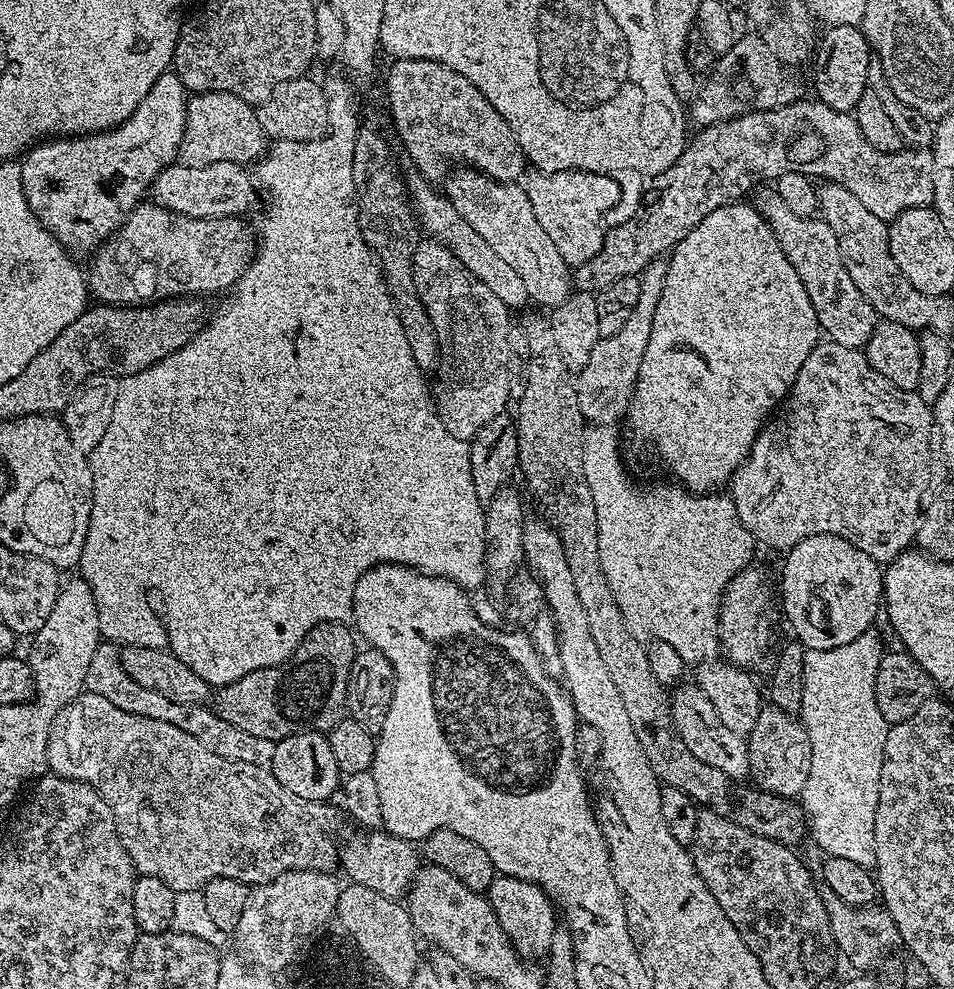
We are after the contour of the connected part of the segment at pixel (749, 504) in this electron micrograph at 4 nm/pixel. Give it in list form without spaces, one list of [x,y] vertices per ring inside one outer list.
[[[831,342],[817,343],[814,350],[810,350],[810,358],[802,362],[802,370],[798,370],[796,381],[792,383],[792,389],[788,391],[779,408],[769,415],[764,421],[756,440],[752,444],[752,449],[748,451],[745,460],[736,467],[732,473],[730,481],[730,499],[732,505],[736,507],[738,518],[746,530],[757,541],[769,544],[772,548],[787,550],[802,542],[802,538],[813,536],[814,534],[834,534],[846,538],[858,550],[870,554],[878,562],[893,560],[899,552],[909,551],[910,545],[916,539],[918,521],[922,516],[922,504],[920,499],[924,496],[924,487],[928,480],[928,443],[934,440],[934,412],[929,404],[922,402],[922,398],[917,392],[907,392],[901,388],[896,388],[874,366],[870,366],[867,356],[858,348],[850,346],[838,346]]]

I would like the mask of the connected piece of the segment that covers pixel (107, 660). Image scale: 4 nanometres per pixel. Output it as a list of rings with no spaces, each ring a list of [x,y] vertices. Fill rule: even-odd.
[[[101,642],[94,650],[90,658],[90,666],[86,666],[86,678],[84,686],[87,691],[99,694],[101,698],[106,698],[106,702],[114,702],[118,710],[126,710],[130,714],[138,714],[142,718],[167,719],[175,722],[186,734],[198,738],[206,750],[218,754],[218,758],[227,758],[230,762],[247,762],[249,766],[258,766],[259,768],[268,768],[274,758],[276,741],[270,738],[257,738],[255,734],[250,734],[247,730],[241,730],[238,726],[230,726],[217,716],[215,711],[198,704],[177,704],[169,707],[169,712],[164,712],[166,702],[162,694],[154,694],[154,690],[146,690],[146,686],[138,686],[130,674],[122,666],[120,657],[120,648],[112,642]]]

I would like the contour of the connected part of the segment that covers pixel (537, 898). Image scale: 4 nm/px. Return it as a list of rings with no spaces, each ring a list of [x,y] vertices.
[[[497,874],[490,882],[486,895],[494,914],[498,914],[502,930],[506,930],[516,951],[525,958],[547,957],[550,938],[554,938],[558,927],[558,912],[554,901],[544,893],[544,889],[529,880]]]

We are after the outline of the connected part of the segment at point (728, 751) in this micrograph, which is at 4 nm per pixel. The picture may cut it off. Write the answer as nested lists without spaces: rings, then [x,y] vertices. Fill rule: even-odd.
[[[699,686],[692,688],[677,687],[676,693],[671,693],[670,707],[672,709],[672,721],[682,734],[682,742],[686,742],[686,747],[690,749],[690,754],[694,754],[706,766],[714,766],[717,770],[722,770],[722,774],[729,781],[740,780],[744,775],[749,775],[748,767],[748,746],[745,737],[734,734],[734,730],[729,730],[714,711],[714,705],[710,703],[710,698],[702,694]]]

